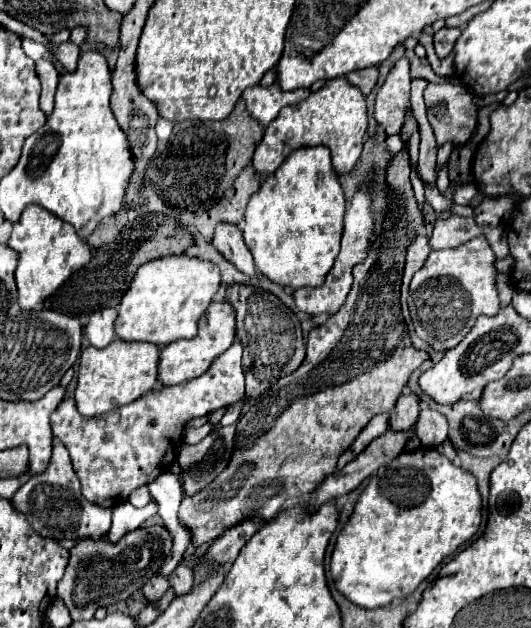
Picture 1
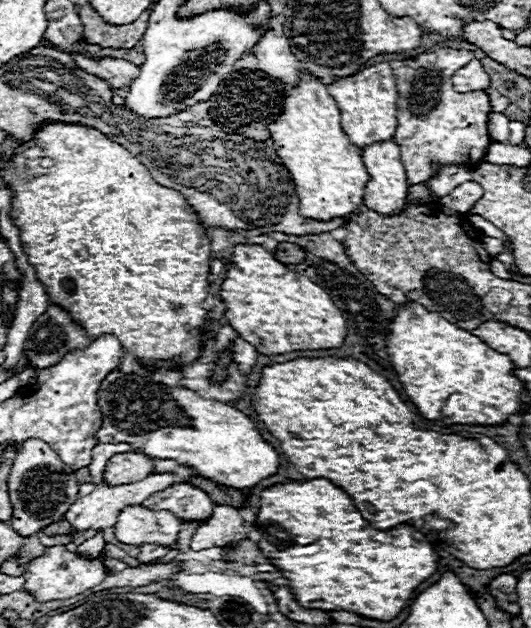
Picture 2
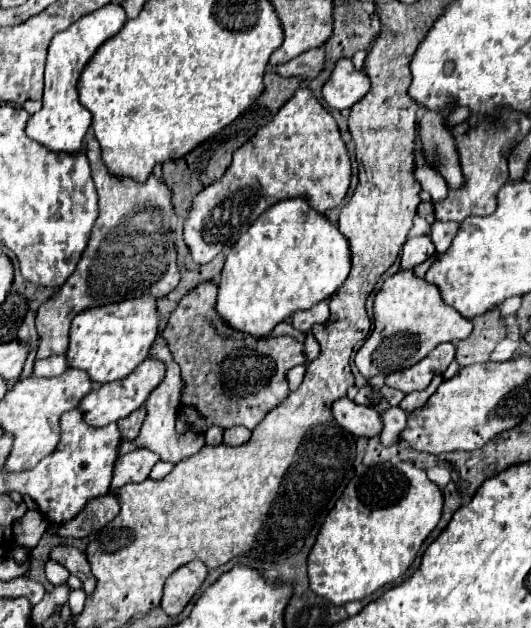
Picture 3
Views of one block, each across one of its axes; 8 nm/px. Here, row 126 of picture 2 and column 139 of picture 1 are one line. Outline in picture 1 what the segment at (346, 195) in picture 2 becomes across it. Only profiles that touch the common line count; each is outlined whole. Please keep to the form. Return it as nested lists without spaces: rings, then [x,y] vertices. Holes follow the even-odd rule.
[[[164,256],[158,260],[152,260],[138,268],[134,274],[128,292],[122,296],[118,306],[118,318],[116,318],[116,336],[126,342],[150,342],[156,346],[168,346],[174,340],[192,338],[198,330],[198,318],[206,312],[210,306],[212,296],[220,288],[220,270],[212,262],[202,262],[188,256]]]

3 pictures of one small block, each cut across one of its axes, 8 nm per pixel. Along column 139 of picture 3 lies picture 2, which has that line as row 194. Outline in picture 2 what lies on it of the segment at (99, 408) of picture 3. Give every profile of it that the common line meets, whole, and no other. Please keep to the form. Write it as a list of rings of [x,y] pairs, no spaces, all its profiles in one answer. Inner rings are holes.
[[[380,142],[372,144],[368,148],[362,148],[364,156],[364,166],[368,168],[368,174],[372,180],[368,180],[368,210],[374,210],[382,216],[392,216],[398,214],[406,204],[408,204],[408,188],[410,184],[406,182],[406,170],[400,160],[400,148],[394,142]]]

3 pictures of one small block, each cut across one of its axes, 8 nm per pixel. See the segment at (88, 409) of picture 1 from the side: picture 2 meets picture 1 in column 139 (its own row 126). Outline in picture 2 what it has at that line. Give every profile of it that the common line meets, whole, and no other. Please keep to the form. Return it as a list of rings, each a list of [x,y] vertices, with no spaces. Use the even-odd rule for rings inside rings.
[[[378,62],[354,76],[340,78],[328,86],[328,92],[336,100],[342,112],[342,128],[352,140],[352,144],[356,144],[358,148],[364,148],[374,142],[394,140],[394,134],[398,128],[398,120],[396,120],[398,92],[396,92],[394,74],[388,62]]]

